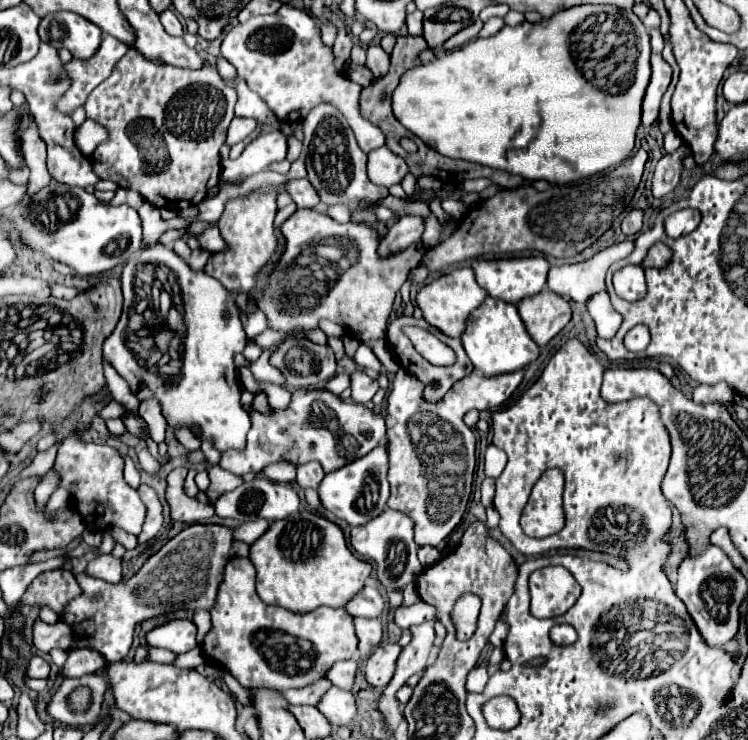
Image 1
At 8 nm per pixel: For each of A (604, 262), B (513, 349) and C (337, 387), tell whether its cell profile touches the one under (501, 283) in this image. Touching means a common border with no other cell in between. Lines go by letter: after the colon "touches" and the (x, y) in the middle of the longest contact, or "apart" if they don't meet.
A: touches (546, 274)
B: touches (501, 299)
C: apart

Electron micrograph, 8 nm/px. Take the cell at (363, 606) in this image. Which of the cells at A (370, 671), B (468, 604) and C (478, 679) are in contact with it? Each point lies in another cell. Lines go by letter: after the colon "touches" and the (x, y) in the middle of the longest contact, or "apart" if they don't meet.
A: apart
B: apart
C: apart

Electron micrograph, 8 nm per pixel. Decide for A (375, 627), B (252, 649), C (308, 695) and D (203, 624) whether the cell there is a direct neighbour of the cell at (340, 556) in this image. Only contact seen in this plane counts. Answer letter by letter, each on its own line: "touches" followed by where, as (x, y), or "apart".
A: apart
B: touches (282, 606)
C: apart
D: apart

